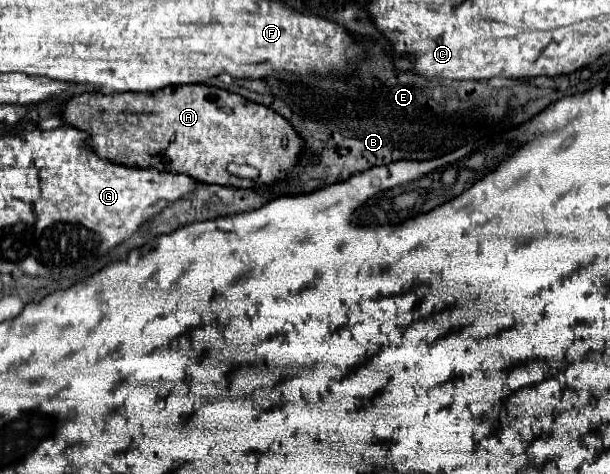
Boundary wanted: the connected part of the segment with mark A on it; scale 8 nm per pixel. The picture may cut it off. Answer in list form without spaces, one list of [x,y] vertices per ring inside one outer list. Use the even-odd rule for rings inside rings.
[[[197,84],[197,86],[169,86],[155,92],[141,92],[141,94],[103,94],[103,92],[83,92],[79,96],[73,96],[65,102],[61,110],[61,120],[65,124],[71,124],[77,130],[83,130],[89,134],[89,148],[101,156],[109,158],[117,164],[129,164],[129,166],[153,166],[163,172],[177,172],[187,174],[193,180],[209,182],[209,184],[223,184],[223,186],[247,186],[247,180],[241,180],[233,174],[229,174],[227,166],[231,162],[235,164],[249,164],[259,170],[259,184],[273,184],[277,178],[285,176],[291,166],[295,164],[295,158],[299,156],[299,150],[303,146],[299,134],[289,126],[289,122],[275,114],[267,106],[259,106],[255,102],[245,100],[239,94]]]

